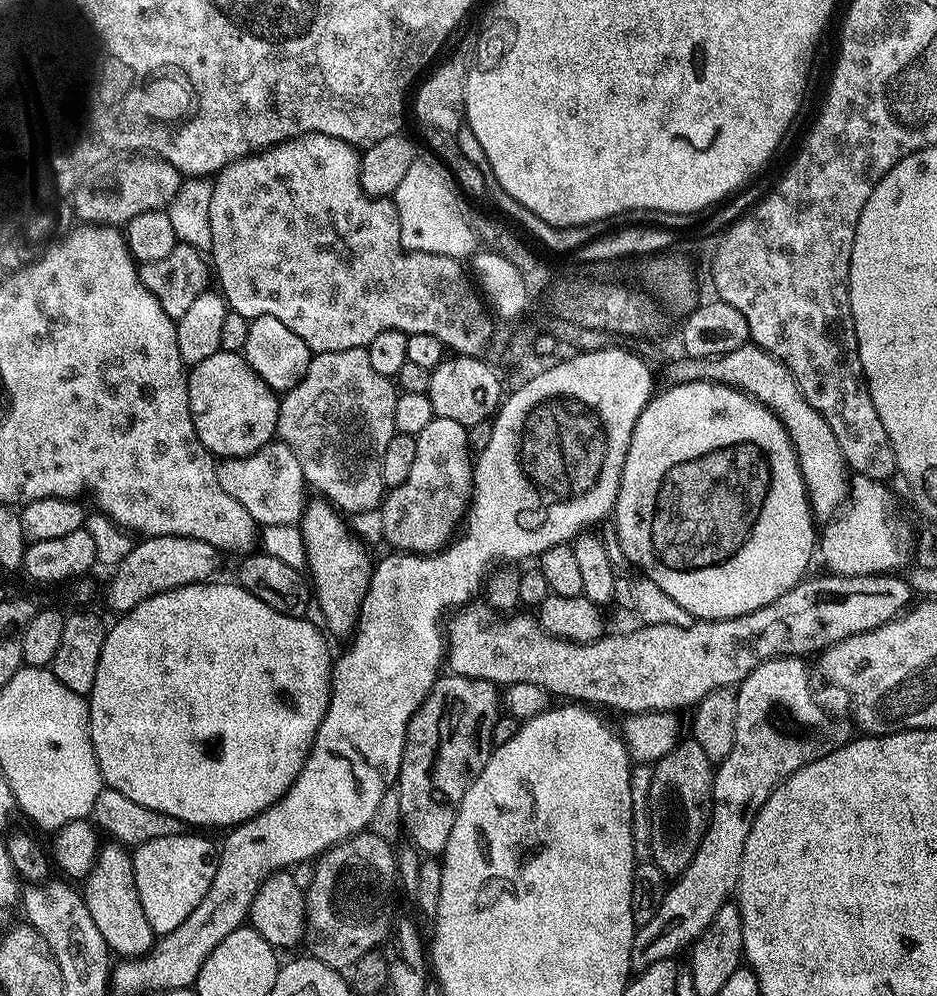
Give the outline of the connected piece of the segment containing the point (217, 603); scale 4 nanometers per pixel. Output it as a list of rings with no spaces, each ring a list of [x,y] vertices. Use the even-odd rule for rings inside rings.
[[[236,582],[216,583],[191,584],[154,594],[138,602],[134,610],[123,613],[117,619],[120,621],[105,631],[102,658],[98,658],[98,674],[94,674],[94,686],[86,697],[88,733],[105,785],[118,790],[118,794],[126,794],[126,798],[138,802],[138,806],[170,814],[186,826],[197,824],[200,830],[228,830],[237,824],[244,824],[287,794],[306,762],[308,751],[318,734],[318,726],[328,709],[334,667],[334,652],[328,649],[329,637],[311,619],[280,613]]]

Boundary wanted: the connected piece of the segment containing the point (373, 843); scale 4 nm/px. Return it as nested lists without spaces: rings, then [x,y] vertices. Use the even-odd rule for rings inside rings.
[[[365,830],[358,833],[357,836],[351,836],[348,840],[343,840],[341,844],[336,844],[328,849],[323,856],[315,861],[316,873],[312,876],[312,881],[306,884],[306,944],[312,947],[311,955],[317,960],[321,960],[326,966],[337,970],[348,970],[362,954],[377,951],[391,937],[394,931],[394,925],[397,923],[396,917],[396,894],[398,898],[398,889],[401,887],[399,866],[397,864],[397,849],[391,848],[378,833],[373,830]]]

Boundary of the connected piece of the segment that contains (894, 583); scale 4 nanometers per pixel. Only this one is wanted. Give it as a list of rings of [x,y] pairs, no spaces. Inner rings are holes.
[[[815,574],[809,575],[807,578],[800,581],[800,583],[795,584],[793,588],[789,590],[786,594],[782,594],[782,598],[778,598],[774,602],[770,602],[770,606],[762,606],[758,610],[754,610],[750,614],[742,614],[741,616],[735,616],[732,620],[696,620],[690,626],[654,626],[653,624],[645,624],[643,626],[637,627],[637,632],[628,632],[625,636],[611,636],[611,634],[605,634],[600,637],[600,639],[595,640],[594,642],[590,642],[589,644],[575,644],[574,642],[570,642],[569,640],[559,640],[558,638],[554,638],[553,636],[547,636],[545,632],[542,630],[542,626],[540,625],[539,619],[533,618],[532,620],[528,616],[520,616],[521,614],[514,614],[511,615],[509,618],[505,618],[501,613],[495,612],[493,608],[488,607],[487,603],[479,602],[480,604],[476,604],[477,602],[471,603],[464,611],[461,611],[458,615],[460,615],[452,624],[452,630],[449,629],[448,632],[448,640],[449,640],[449,648],[448,653],[446,656],[446,664],[455,675],[457,676],[469,676],[470,678],[474,678],[475,680],[489,680],[492,684],[497,686],[507,686],[509,684],[517,684],[518,682],[534,682],[534,686],[542,686],[545,688],[547,692],[549,692],[553,697],[556,696],[564,696],[560,698],[567,698],[569,701],[572,702],[579,702],[581,704],[586,704],[589,706],[601,706],[600,704],[605,704],[608,708],[617,708],[618,711],[624,712],[623,714],[639,714],[641,712],[662,712],[665,714],[672,714],[672,711],[675,708],[688,708],[691,709],[693,706],[699,704],[702,698],[706,698],[706,694],[710,694],[714,690],[718,690],[719,688],[732,688],[733,686],[739,685],[740,681],[744,680],[746,677],[749,676],[751,672],[753,672],[758,665],[762,662],[766,662],[767,660],[771,660],[778,656],[799,656],[801,658],[807,657],[807,652],[816,652],[816,654],[823,653],[824,649],[831,648],[832,645],[837,644],[838,642],[842,642],[846,638],[850,638],[856,634],[862,634],[863,632],[869,632],[870,630],[874,630],[882,626],[883,624],[888,624],[890,621],[895,620],[898,616],[901,615],[913,603],[911,602],[914,599],[914,593],[912,591],[911,585],[908,584],[907,579],[903,575],[900,574],[885,574],[883,576],[833,576],[831,574],[823,574],[824,576],[815,576]]]

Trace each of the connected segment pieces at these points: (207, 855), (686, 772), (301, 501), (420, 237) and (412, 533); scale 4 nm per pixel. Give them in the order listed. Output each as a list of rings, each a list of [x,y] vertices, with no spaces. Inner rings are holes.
[[[187,831],[174,834],[170,838],[154,838],[154,842],[135,845],[132,852],[132,865],[134,866],[134,882],[138,886],[138,899],[142,901],[142,910],[146,914],[146,922],[150,922],[153,933],[157,937],[168,936],[170,930],[178,930],[186,918],[206,898],[206,890],[210,890],[210,882],[214,882],[218,848],[207,840],[207,835],[188,836]]]
[[[691,738],[681,739],[660,760],[655,761],[648,791],[648,808],[652,811],[651,863],[663,870],[665,877],[681,876],[690,866],[712,810],[714,761]]]
[[[282,442],[267,444],[249,456],[229,456],[221,459],[216,465],[218,482],[234,502],[242,502],[246,506],[246,514],[256,520],[257,525],[267,526],[270,524],[296,524],[304,515],[304,509],[310,499],[310,489],[304,479],[302,465],[298,458],[294,458],[294,450]]]
[[[417,158],[410,170],[406,170],[406,178],[402,178],[402,186],[398,186],[394,194],[394,203],[405,252],[442,254],[463,261],[477,251],[478,241],[469,213],[464,213],[460,205],[460,188],[446,165],[436,160]]]
[[[436,416],[415,436],[418,451],[414,453],[414,466],[410,470],[410,478],[406,478],[402,486],[391,489],[382,501],[386,522],[384,538],[389,545],[393,544],[391,546],[393,549],[427,554],[440,551],[453,539],[458,525],[465,519],[472,498],[474,458],[468,449],[467,432],[468,429],[464,425],[450,418]]]

